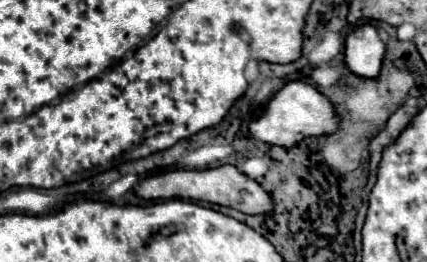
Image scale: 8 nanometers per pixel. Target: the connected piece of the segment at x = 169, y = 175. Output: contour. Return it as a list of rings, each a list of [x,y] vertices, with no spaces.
[[[221,165],[215,169],[203,169],[203,171],[167,171],[161,175],[153,175],[141,181],[137,195],[153,201],[153,199],[195,199],[195,201],[207,201],[217,205],[227,205],[233,209],[239,209],[243,213],[255,215],[255,213],[271,213],[271,197],[263,191],[263,187],[249,179],[247,175],[239,173],[233,165]]]

